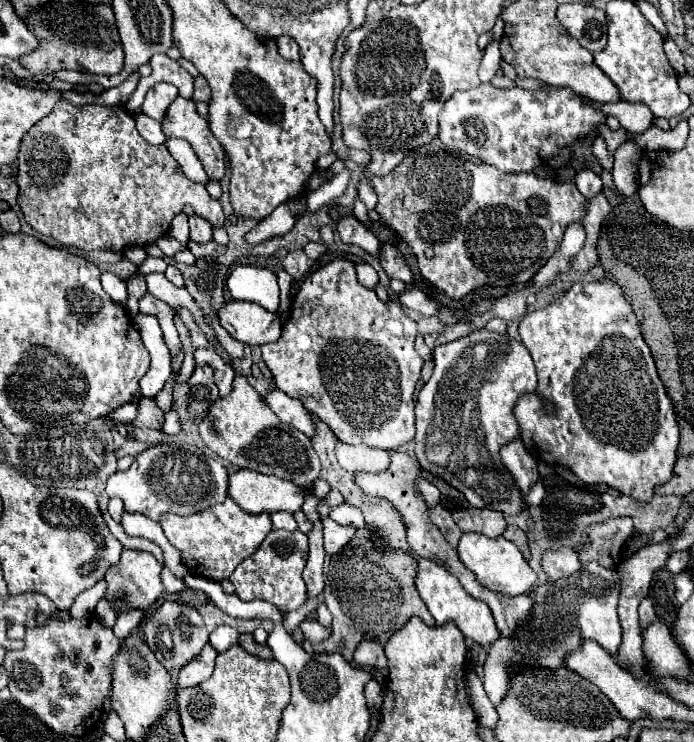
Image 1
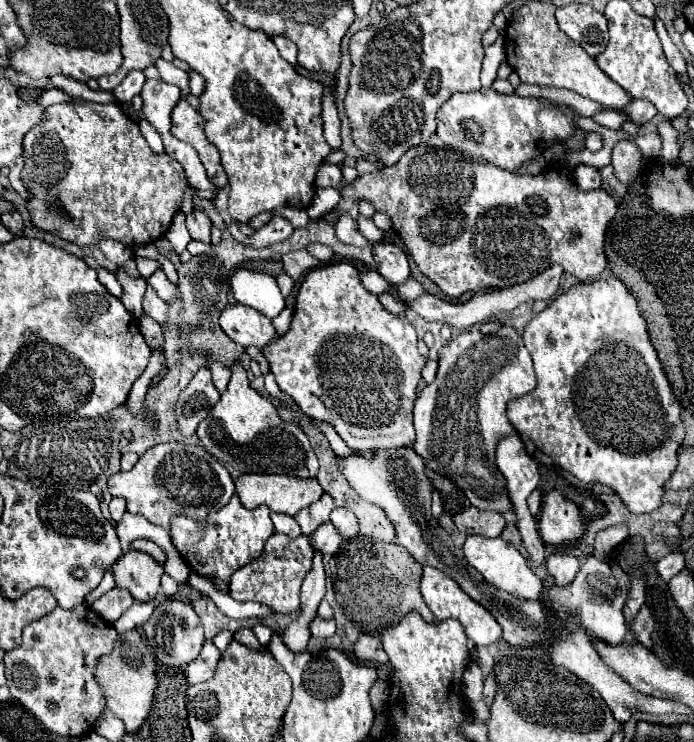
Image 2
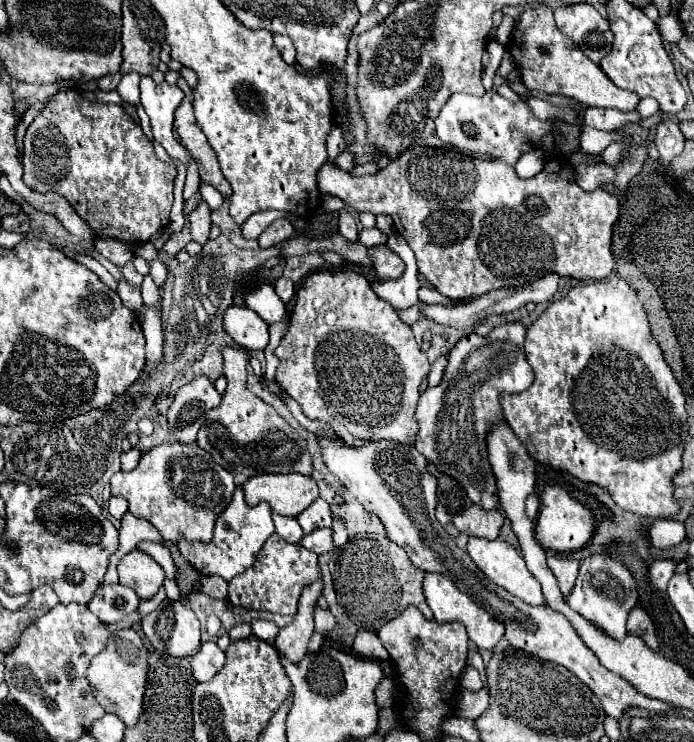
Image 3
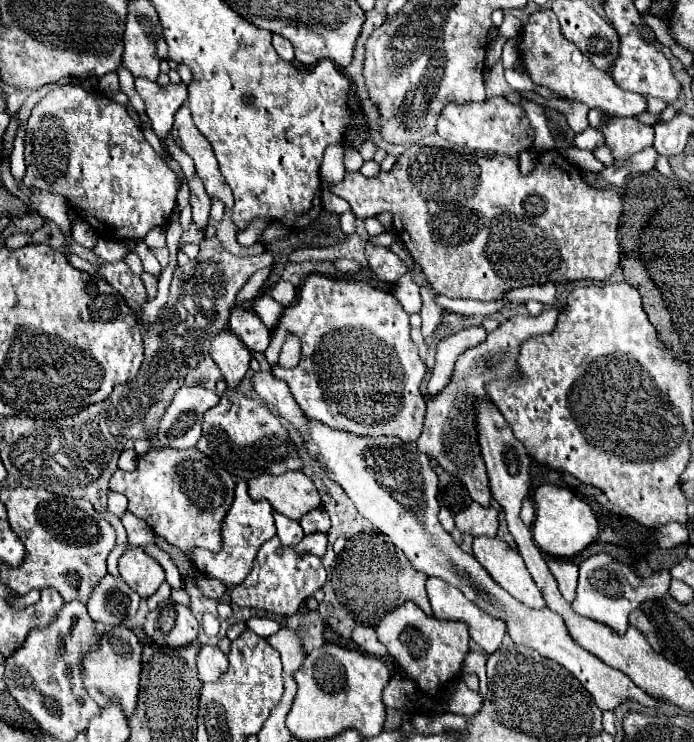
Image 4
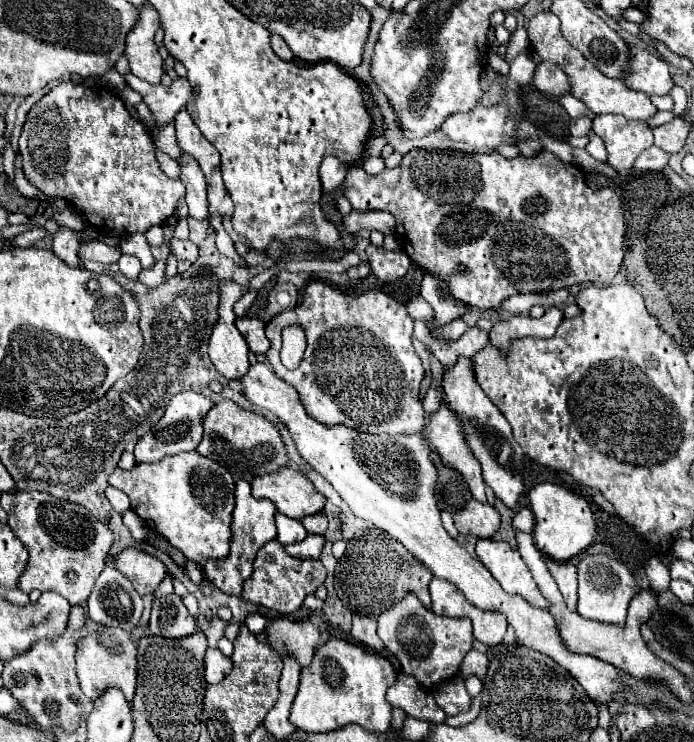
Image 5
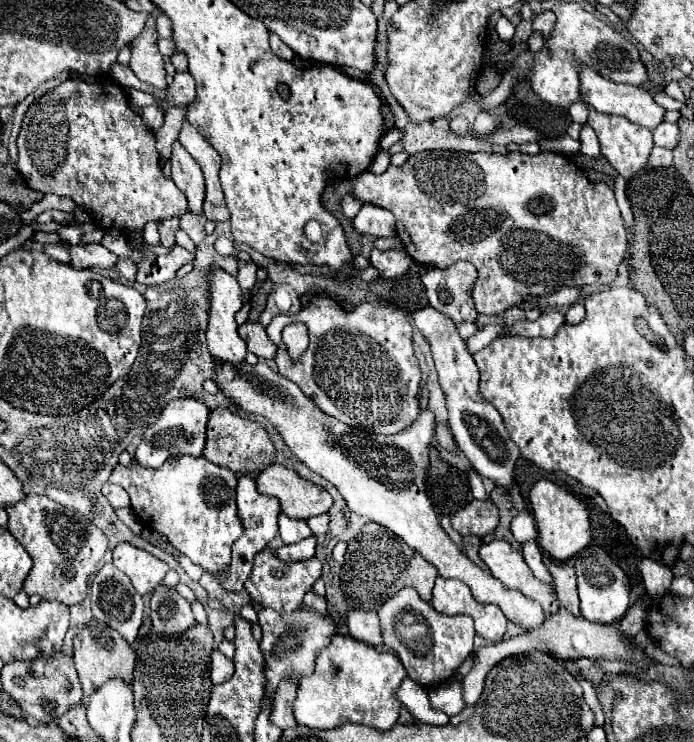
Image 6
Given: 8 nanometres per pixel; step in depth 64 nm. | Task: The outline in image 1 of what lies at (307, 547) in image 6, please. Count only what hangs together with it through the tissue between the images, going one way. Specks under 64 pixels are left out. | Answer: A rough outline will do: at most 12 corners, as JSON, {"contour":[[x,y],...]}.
{"contour":[[322,518],[326,554],[340,552],[356,534],[342,526]]}

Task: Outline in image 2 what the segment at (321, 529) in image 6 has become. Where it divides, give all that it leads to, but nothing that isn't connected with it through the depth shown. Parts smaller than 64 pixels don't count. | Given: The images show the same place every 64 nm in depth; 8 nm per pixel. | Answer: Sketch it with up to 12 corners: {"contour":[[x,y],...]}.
{"contour":[[324,494],[294,518],[302,534],[310,536],[328,520],[334,498]]}

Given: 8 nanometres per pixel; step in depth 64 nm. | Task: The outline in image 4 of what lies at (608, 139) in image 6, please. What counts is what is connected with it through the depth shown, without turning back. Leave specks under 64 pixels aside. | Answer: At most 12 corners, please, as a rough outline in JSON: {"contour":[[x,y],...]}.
{"contour":[[612,118],[600,128],[616,160],[652,146],[654,128]]}

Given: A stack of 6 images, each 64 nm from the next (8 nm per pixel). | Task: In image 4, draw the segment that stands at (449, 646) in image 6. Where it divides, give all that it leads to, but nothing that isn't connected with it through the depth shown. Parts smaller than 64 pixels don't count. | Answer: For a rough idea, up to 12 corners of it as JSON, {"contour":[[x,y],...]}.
{"contour":[[414,602],[386,614],[378,640],[436,698],[460,676],[464,622]]}

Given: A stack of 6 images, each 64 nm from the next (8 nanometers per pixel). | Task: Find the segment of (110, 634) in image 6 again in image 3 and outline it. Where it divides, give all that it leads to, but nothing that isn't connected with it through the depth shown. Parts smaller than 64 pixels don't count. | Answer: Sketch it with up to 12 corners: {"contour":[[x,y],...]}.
{"contour":[[134,628],[112,634],[88,680],[106,712],[134,726],[148,650]]}

